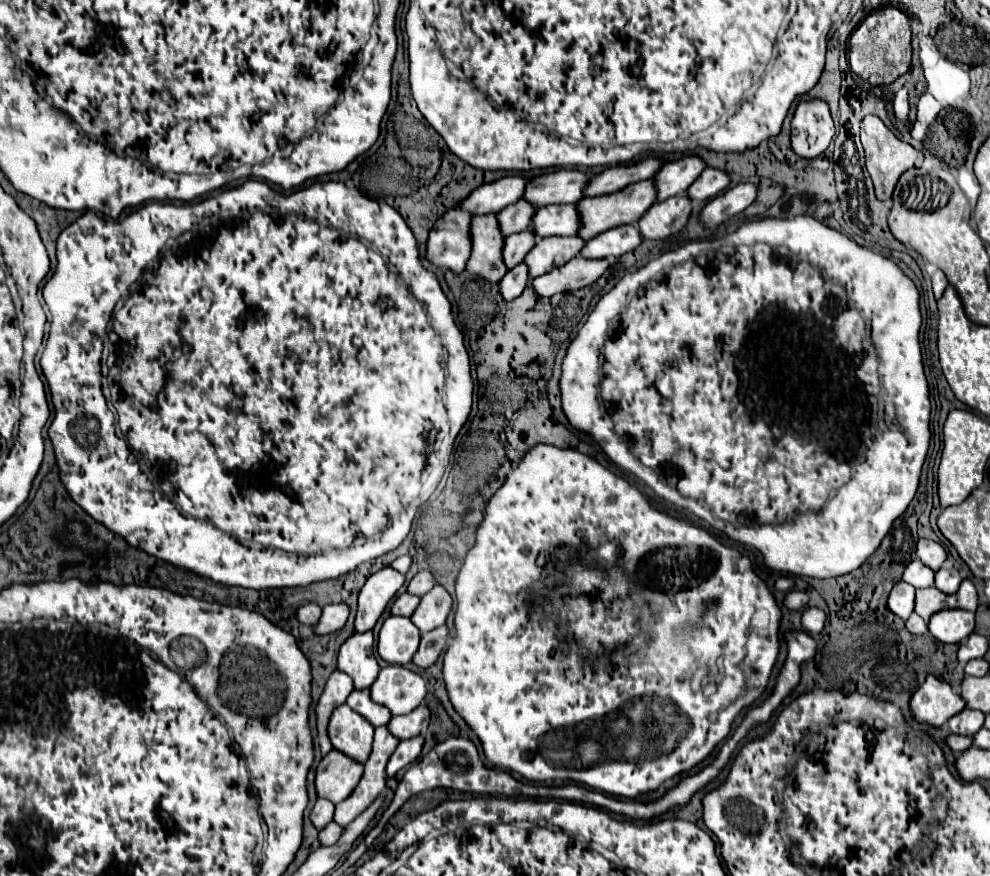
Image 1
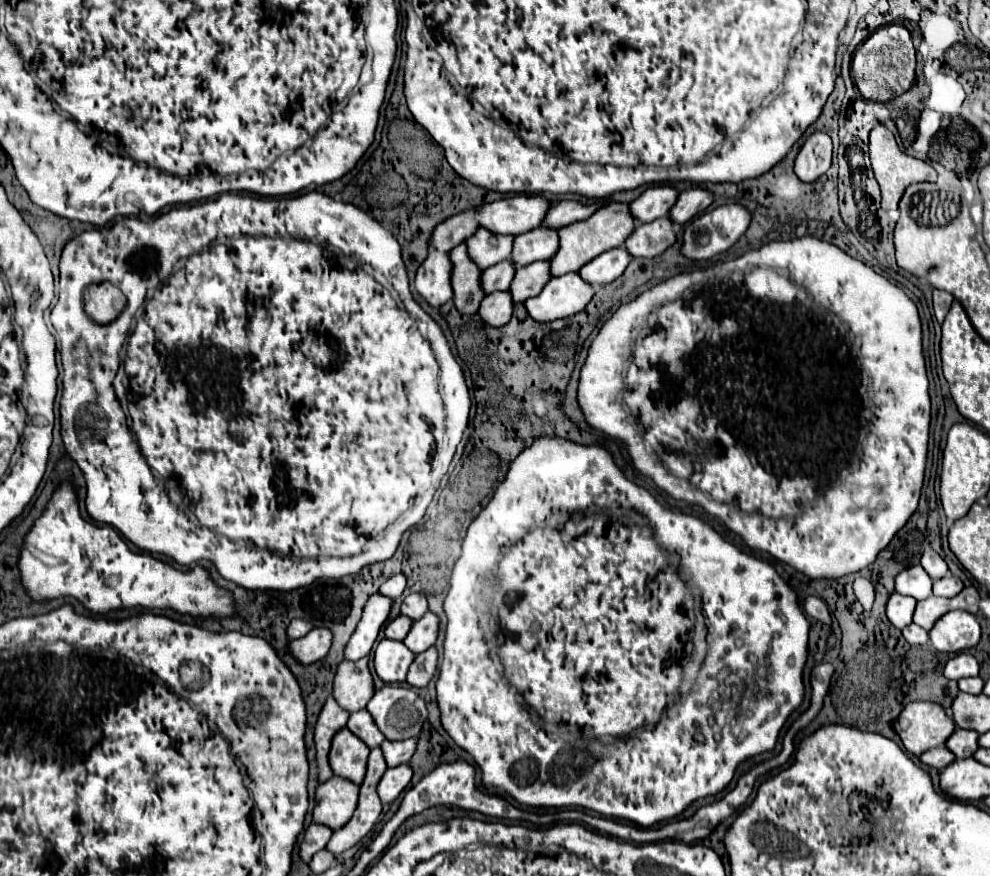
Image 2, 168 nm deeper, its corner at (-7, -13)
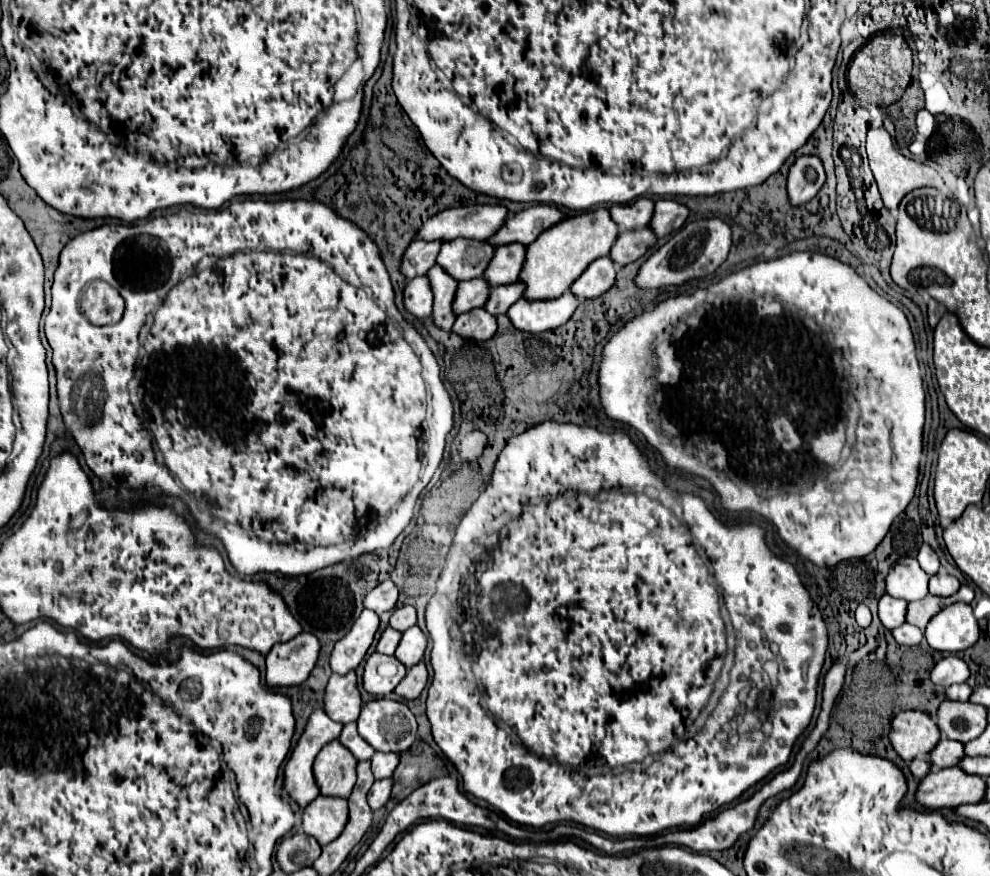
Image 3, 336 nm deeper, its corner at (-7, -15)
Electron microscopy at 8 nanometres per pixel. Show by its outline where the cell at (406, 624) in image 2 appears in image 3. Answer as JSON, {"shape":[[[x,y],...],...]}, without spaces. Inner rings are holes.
{"shape":[[[387,627],[385,633],[381,635],[379,643],[377,643],[377,653],[393,655],[395,649],[397,649],[397,645],[399,645],[399,639],[401,639],[401,633],[395,631],[395,629],[391,629],[391,627]]]}

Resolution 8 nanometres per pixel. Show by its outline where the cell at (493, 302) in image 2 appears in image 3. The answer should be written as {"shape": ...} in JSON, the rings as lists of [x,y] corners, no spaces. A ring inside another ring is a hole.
{"shape":[[[479,307],[479,309],[473,309],[469,313],[459,315],[451,329],[453,329],[453,333],[457,333],[463,339],[487,341],[497,331],[497,323],[495,323],[493,315],[489,315],[483,307]]]}

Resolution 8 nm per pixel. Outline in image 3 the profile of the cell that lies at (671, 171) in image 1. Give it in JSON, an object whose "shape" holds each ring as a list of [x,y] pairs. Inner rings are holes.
{"shape":[[[637,199],[627,205],[613,205],[609,209],[611,219],[617,223],[617,227],[625,229],[641,229],[649,225],[649,219],[653,215],[653,201],[651,199]]]}

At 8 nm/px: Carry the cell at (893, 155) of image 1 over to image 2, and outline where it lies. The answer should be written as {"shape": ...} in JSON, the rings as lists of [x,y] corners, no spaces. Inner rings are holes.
{"shape":[[[877,125],[871,135],[869,135],[869,155],[871,155],[871,167],[873,167],[873,173],[875,173],[875,179],[881,187],[881,195],[883,195],[883,201],[881,201],[881,207],[885,211],[891,211],[891,209],[897,209],[899,205],[899,199],[903,197],[905,189],[911,185],[911,183],[919,183],[919,181],[935,181],[937,179],[937,173],[935,169],[921,161],[921,159],[915,159],[915,157],[909,157],[905,155],[897,141],[895,141],[895,135],[883,127],[883,125]]]}

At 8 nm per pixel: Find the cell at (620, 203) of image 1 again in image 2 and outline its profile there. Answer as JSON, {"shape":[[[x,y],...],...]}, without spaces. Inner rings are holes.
{"shape":[[[609,203],[601,209],[597,209],[589,219],[585,221],[575,221],[571,225],[565,225],[559,229],[559,251],[551,259],[551,275],[559,277],[569,271],[579,271],[585,263],[601,255],[603,251],[609,251],[613,247],[621,247],[629,233],[633,233],[635,219],[629,213],[629,203]]]}

